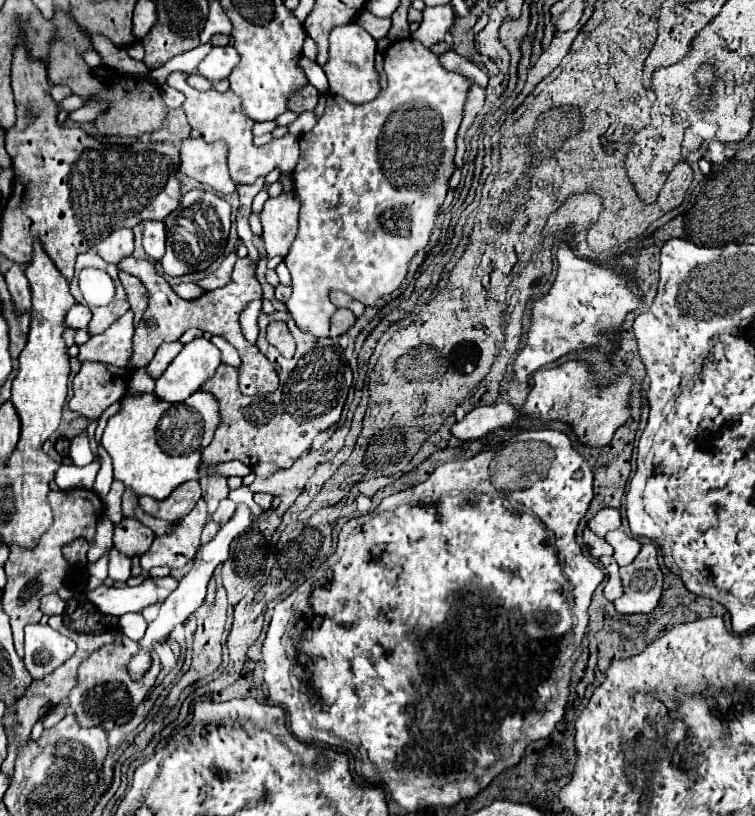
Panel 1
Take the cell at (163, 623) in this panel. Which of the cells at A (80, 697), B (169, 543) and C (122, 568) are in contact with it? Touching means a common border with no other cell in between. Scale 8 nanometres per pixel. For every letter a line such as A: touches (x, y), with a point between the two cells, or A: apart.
A: touches (131, 658)
B: touches (196, 552)
C: apart

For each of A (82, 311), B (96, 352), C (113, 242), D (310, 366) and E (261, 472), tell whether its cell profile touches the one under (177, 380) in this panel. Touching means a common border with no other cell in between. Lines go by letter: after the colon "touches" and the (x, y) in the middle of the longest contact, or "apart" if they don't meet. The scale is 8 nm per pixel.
A: apart
B: apart
C: apart
D: touches (211, 377)
E: apart

